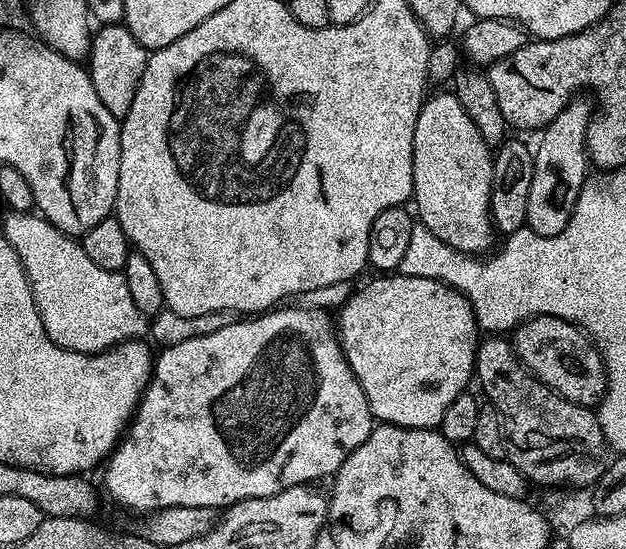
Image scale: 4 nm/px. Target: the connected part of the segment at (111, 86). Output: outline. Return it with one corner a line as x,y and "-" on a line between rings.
105,23
99,30
93,34
92,46
86,56
88,76
102,105
106,105
112,116
122,121
126,113
130,113
130,105
134,101
134,93
138,93
138,81
142,81
150,52
123,23

